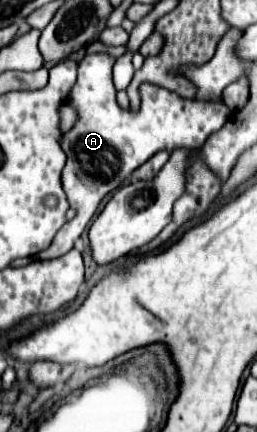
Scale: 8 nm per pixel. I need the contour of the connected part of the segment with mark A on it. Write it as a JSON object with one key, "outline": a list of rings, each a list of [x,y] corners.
{"outline":[[[108,53],[86,55],[78,65],[78,81],[70,93],[70,105],[78,111],[78,123],[62,137],[62,149],[68,157],[62,171],[62,185],[76,217],[68,221],[54,237],[52,245],[38,253],[38,259],[62,257],[74,247],[74,241],[82,235],[90,219],[94,217],[100,201],[122,185],[122,181],[146,163],[158,151],[174,149],[198,149],[210,137],[210,133],[222,129],[232,111],[222,101],[196,101],[184,99],[164,87],[143,83],[140,111],[124,111],[116,103],[116,89],[112,85],[114,57]]]}

